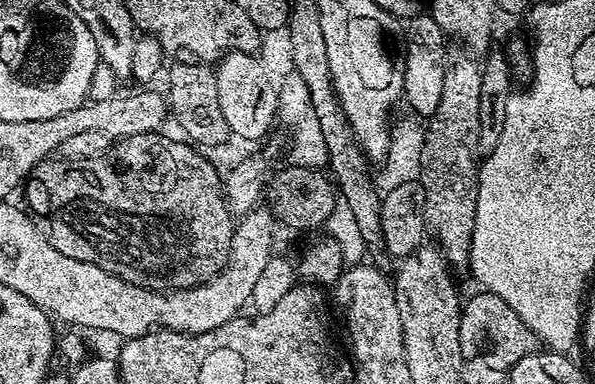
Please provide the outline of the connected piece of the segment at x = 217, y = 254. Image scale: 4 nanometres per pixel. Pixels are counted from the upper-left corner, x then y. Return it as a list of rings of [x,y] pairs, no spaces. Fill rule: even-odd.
[[[159,131],[139,133],[120,140],[117,145],[119,158],[116,159],[115,165],[99,165],[96,167],[95,173],[90,173],[87,169],[67,169],[66,163],[68,164],[68,162],[66,160],[63,162],[55,161],[56,159],[44,159],[32,169],[30,180],[25,185],[27,201],[31,204],[30,212],[38,218],[37,224],[53,248],[67,256],[72,256],[73,259],[98,262],[104,267],[120,265],[121,268],[128,269],[129,272],[136,273],[139,277],[163,276],[167,287],[178,287],[180,290],[200,285],[223,269],[233,248],[233,241],[231,241],[233,214],[228,205],[228,198],[225,196],[225,185],[221,180],[221,173],[219,175],[215,170],[214,163],[209,158],[199,157],[198,151],[193,146],[186,145],[183,141],[174,141],[171,137],[162,137],[162,135],[163,133]]]

